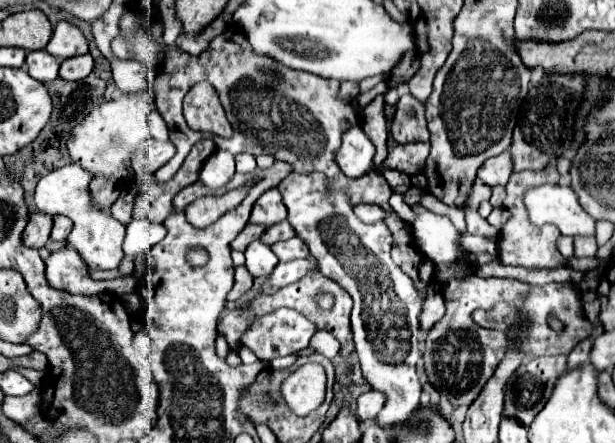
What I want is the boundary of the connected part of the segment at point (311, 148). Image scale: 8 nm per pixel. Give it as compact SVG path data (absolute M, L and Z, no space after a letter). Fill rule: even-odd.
M230 23L230 27L222 35L214 37L208 49L202 51L200 55L190 55L178 47L166 45L162 71L154 79L152 89L156 93L158 113L168 125L170 141L176 145L176 155L162 169L158 169L156 179L160 181L170 179L182 165L188 151L194 147L196 133L188 129L182 117L182 99L190 91L192 85L196 85L198 81L208 81L218 91L226 117L232 121L232 127L234 127L234 137L230 139L216 137L218 149L224 149L234 155L242 151L248 151L252 155L268 153L274 159L288 161L296 173L324 173L328 191L340 189L342 193L350 197L352 205L360 205L360 203L380 205L388 213L384 223L394 233L392 251L396 253L392 255L392 259L414 281L416 291L420 293L420 299L424 301L426 289L432 285L430 281L434 277L436 265L432 265L428 257L422 257L420 249L416 249L412 227L404 223L388 205L388 199L392 195L390 185L386 183L382 175L376 175L376 173L346 181L346 175L338 169L334 161L334 153L340 147L342 133L348 127L358 125L358 115L354 113L350 103L336 99L340 83L334 79L324 79L324 77L304 73L304 71L294 71L288 67L286 67L286 81L274 81L274 79L266 79L266 75L262 73L266 65L272 65L274 71L282 69L282 65L278 65L270 57L256 55L254 49L248 45L248 39L244 37L244 33L236 29L236 23ZM226 61L232 61L232 65Z

